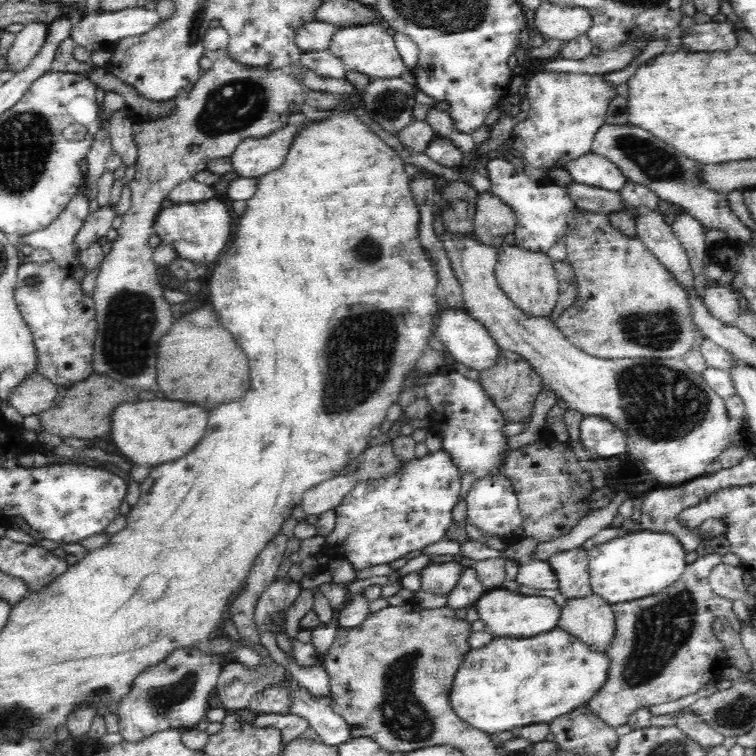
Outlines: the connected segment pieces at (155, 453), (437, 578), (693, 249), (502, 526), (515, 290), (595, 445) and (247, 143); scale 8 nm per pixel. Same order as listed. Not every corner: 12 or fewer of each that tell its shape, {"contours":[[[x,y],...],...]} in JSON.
{"contours":[[[164,398],[118,401],[109,435],[125,459],[180,458],[208,410]],[[454,561],[420,571],[421,590],[447,596],[460,578]],[[686,209],[675,214],[671,228],[688,253],[696,275],[703,285],[700,259],[706,228]],[[499,473],[476,479],[468,520],[490,536],[525,537],[517,494]],[[502,243],[493,277],[518,310],[548,317],[558,281],[546,253]],[[582,415],[579,440],[592,454],[626,452],[624,433],[607,418]],[[295,126],[245,138],[231,170],[256,178],[280,166]]]}

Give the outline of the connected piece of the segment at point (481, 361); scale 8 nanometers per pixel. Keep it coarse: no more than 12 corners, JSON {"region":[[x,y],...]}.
{"region":[[466,309],[436,323],[455,361],[492,366],[499,346]]}

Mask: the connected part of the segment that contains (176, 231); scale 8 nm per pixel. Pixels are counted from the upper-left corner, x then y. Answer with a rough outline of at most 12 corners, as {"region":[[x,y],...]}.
{"region":[[216,198],[172,202],[152,234],[176,255],[214,264],[231,237]]}

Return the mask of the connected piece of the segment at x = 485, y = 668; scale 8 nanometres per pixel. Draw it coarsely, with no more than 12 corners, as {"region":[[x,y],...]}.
{"region":[[559,627],[465,656],[451,704],[496,734],[591,702],[610,657]]}

